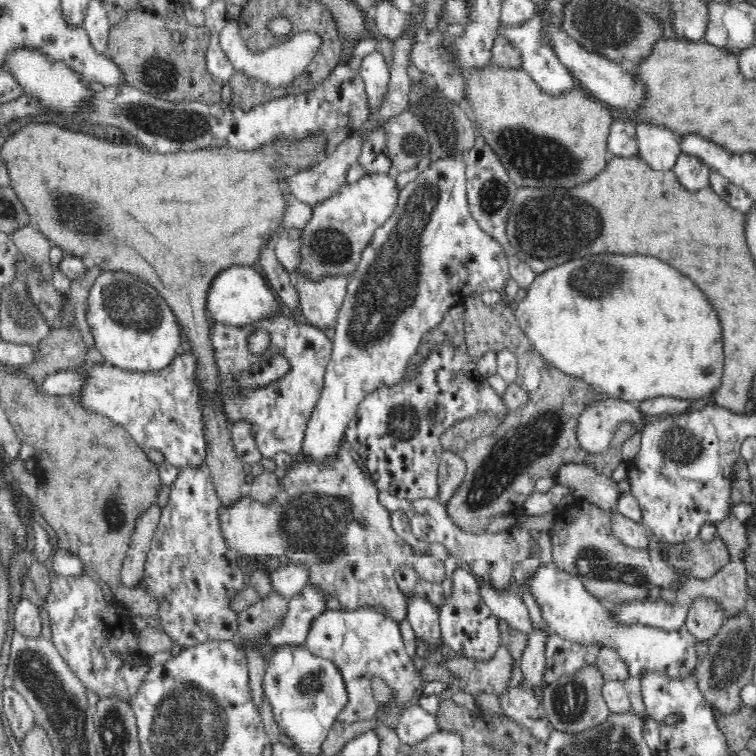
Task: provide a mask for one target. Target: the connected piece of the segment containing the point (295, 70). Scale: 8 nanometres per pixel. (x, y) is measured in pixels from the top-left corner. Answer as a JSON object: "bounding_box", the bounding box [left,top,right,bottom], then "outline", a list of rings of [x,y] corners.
{"bounding_box":[220,20,322,91],"outline":[[[231,20],[223,31],[220,38],[221,48],[225,50],[226,55],[230,58],[235,71],[242,70],[247,78],[256,79],[266,86],[269,91],[270,88],[277,89],[279,86],[286,90],[294,78],[298,77],[306,66],[310,64],[310,60],[314,58],[316,50],[322,44],[318,35],[310,31],[303,31],[302,34],[290,36],[282,44],[277,43],[276,46],[261,51],[258,55],[252,55],[248,51],[248,46],[244,44],[244,40],[241,37],[241,28],[237,20]]]}

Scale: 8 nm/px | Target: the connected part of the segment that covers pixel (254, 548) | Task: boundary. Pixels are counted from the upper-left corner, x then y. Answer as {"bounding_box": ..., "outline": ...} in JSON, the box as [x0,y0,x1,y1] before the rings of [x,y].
{"bounding_box":[219,440,417,621],"outline":[[[342,440],[342,448],[340,448],[338,456],[336,456],[332,462],[328,462],[328,464],[303,462],[292,467],[290,470],[287,470],[284,478],[281,479],[280,494],[277,495],[275,502],[272,505],[264,507],[260,505],[260,503],[252,501],[249,496],[245,495],[242,496],[240,501],[228,511],[224,511],[224,509],[221,508],[219,515],[221,528],[223,529],[223,534],[226,536],[229,548],[236,551],[243,560],[263,553],[267,555],[279,555],[285,562],[304,563],[308,568],[311,583],[324,588],[325,592],[328,592],[332,597],[336,597],[340,603],[341,610],[353,611],[359,606],[378,605],[378,607],[386,607],[386,609],[388,609],[388,613],[390,613],[394,619],[402,621],[407,616],[407,604],[403,592],[399,590],[398,580],[394,580],[394,572],[399,570],[402,566],[414,563],[417,553],[414,546],[410,546],[410,544],[403,542],[398,537],[398,534],[393,530],[391,524],[391,512],[389,512],[387,508],[380,503],[380,490],[376,488],[372,479],[364,476],[364,472],[360,470],[360,466],[356,464],[354,458],[350,455],[349,450],[350,445],[348,445],[345,440]]]}

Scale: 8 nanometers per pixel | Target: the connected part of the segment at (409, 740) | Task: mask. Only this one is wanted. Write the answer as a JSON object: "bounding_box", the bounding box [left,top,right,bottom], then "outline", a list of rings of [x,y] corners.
{"bounding_box":[395,702,439,744],"outline":[[[412,702],[399,714],[400,718],[395,728],[401,744],[417,744],[424,742],[426,737],[439,730],[434,715]]]}

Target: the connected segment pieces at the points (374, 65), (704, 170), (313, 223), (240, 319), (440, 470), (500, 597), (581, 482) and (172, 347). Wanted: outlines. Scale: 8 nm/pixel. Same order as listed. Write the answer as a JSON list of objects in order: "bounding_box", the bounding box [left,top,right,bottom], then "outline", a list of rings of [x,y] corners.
[{"bounding_box":[358,52,390,111],"outline":[[[370,52],[368,56],[362,58],[362,63],[358,69],[360,77],[366,85],[366,93],[369,95],[371,111],[376,110],[386,94],[390,68],[385,62],[384,56],[378,52]]]},{"bounding_box":[673,153,709,190],"outline":[[[681,153],[673,168],[678,182],[688,190],[709,188],[709,167],[696,156]]]},{"bounding_box":[300,172,400,277],"outline":[[[374,172],[367,177],[353,182],[346,183],[340,192],[320,204],[316,204],[312,208],[312,220],[308,222],[308,226],[300,229],[300,241],[302,241],[302,266],[300,271],[310,275],[310,277],[321,277],[328,273],[344,273],[349,274],[354,270],[361,257],[362,249],[365,248],[367,242],[370,242],[373,232],[392,216],[400,198],[400,188],[396,184],[396,176],[394,172]]]},{"bounding_box":[207,266,282,328],"outline":[[[232,266],[228,270],[222,270],[216,278],[210,290],[208,290],[207,308],[215,323],[222,323],[242,328],[252,326],[254,322],[262,320],[274,320],[282,314],[280,302],[276,300],[276,293],[270,289],[264,281],[263,273],[256,272],[252,266]]]},{"bounding_box":[437,452,466,507],"outline":[[[451,452],[440,455],[437,468],[437,496],[438,502],[444,507],[449,504],[450,498],[462,482],[466,465],[460,456]]]},{"bounding_box":[480,581,533,634],"outline":[[[480,581],[480,595],[493,616],[504,619],[522,634],[533,630],[528,607],[517,591],[494,591],[490,584]]]},{"bounding_box":[554,464,620,514],"outline":[[[568,464],[556,472],[554,479],[556,485],[567,486],[577,499],[584,499],[611,514],[617,512],[620,498],[618,485],[603,472],[593,470],[587,464]]]},{"bounding_box":[87,270,182,373],"outline":[[[103,270],[87,300],[87,324],[95,348],[106,363],[138,373],[160,372],[174,362],[182,346],[182,328],[162,295],[128,272]]]}]

